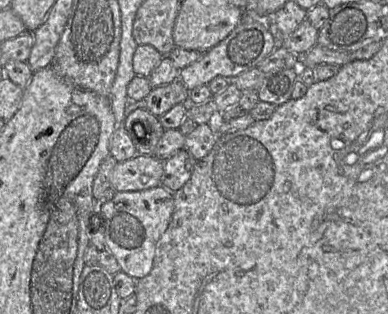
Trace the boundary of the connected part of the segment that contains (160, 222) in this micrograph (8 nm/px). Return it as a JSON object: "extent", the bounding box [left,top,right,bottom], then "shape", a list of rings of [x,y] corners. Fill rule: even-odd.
{"extent":[102,185,174,280],"shape":[[[162,185],[140,191],[121,191],[102,206],[107,249],[116,258],[121,271],[135,280],[147,276],[153,268],[157,244],[174,211],[174,192]]]}

